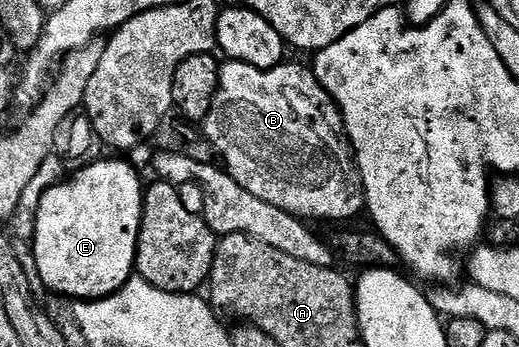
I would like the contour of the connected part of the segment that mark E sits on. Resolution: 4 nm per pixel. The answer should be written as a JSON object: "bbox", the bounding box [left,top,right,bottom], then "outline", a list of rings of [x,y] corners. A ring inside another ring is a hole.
{"bbox":[33,159,145,301],"outline":[[[103,159],[100,163],[96,161],[88,162],[86,165],[80,166],[75,176],[64,178],[56,187],[49,189],[45,193],[45,197],[41,197],[39,208],[33,213],[35,219],[35,267],[34,274],[37,276],[38,282],[48,287],[51,291],[56,291],[59,295],[68,295],[74,301],[90,301],[93,299],[103,299],[107,295],[112,295],[115,291],[121,290],[126,285],[127,280],[132,278],[135,271],[135,250],[139,244],[139,226],[141,225],[141,217],[143,216],[143,192],[145,183],[139,180],[139,175],[127,163],[122,163],[119,159]]]}

